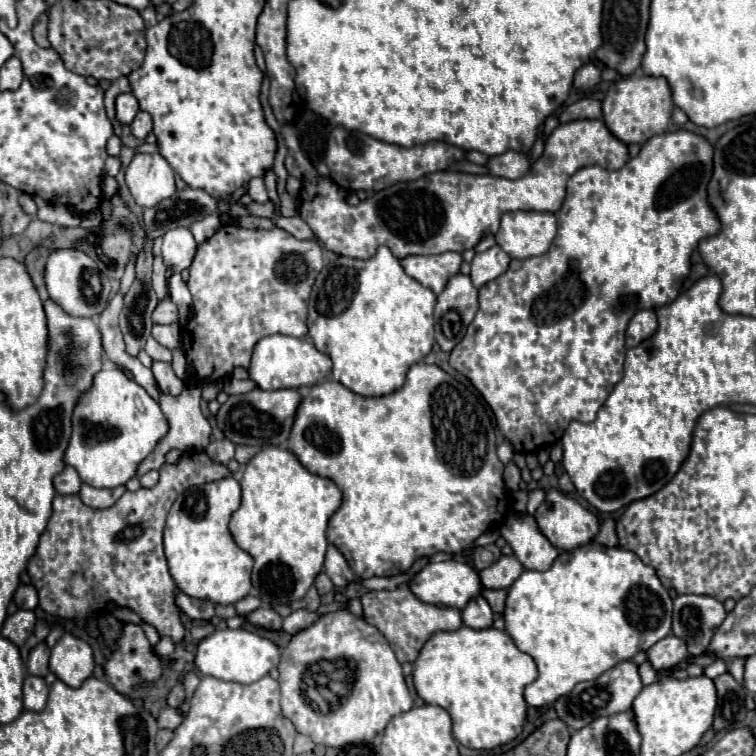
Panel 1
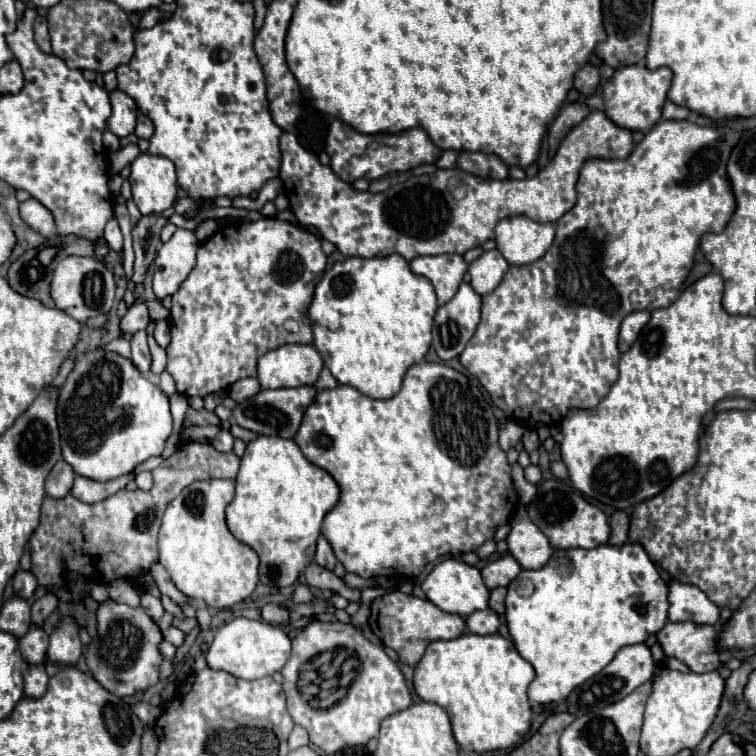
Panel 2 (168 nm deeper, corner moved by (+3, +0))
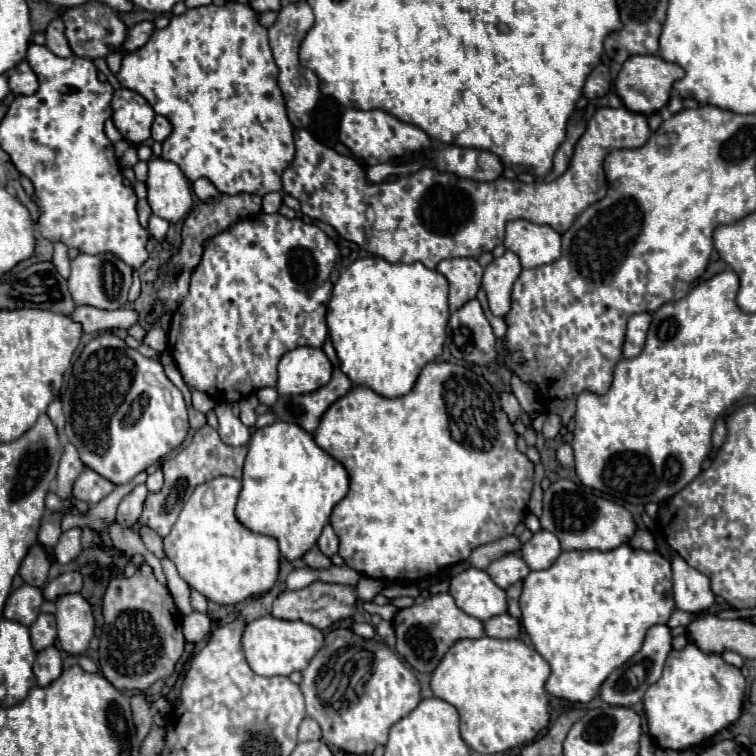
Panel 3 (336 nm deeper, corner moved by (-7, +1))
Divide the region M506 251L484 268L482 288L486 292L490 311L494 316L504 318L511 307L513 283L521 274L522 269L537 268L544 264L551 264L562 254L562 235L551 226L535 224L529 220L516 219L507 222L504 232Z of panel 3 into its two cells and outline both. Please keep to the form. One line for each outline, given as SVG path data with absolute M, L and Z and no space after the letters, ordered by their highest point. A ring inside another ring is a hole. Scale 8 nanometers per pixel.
M516 219L507 222L504 232L506 250L514 252L522 269L551 264L562 254L562 235L551 226Z
M506 250L484 268L482 288L486 292L490 311L504 318L511 307L513 283L521 274L521 261L514 252Z

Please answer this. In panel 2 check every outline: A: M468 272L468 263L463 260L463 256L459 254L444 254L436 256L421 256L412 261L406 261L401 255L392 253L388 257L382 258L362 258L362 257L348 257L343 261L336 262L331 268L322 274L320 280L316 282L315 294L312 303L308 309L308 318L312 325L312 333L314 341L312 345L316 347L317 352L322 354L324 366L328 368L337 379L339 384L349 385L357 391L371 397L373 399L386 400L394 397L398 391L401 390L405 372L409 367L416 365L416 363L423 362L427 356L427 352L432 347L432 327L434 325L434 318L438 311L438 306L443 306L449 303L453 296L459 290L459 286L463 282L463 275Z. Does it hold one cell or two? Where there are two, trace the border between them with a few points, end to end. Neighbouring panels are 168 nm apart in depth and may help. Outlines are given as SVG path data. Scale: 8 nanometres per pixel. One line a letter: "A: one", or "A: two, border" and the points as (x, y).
A: two, border (410, 261), (409, 267), (415, 273), (422, 274), (430, 280), (438, 305)

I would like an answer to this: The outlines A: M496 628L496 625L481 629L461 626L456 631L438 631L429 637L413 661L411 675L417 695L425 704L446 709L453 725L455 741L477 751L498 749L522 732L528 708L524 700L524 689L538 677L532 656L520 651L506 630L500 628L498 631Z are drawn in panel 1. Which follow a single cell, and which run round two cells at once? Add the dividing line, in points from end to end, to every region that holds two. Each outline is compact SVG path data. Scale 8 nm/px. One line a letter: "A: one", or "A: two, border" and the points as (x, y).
A: one

